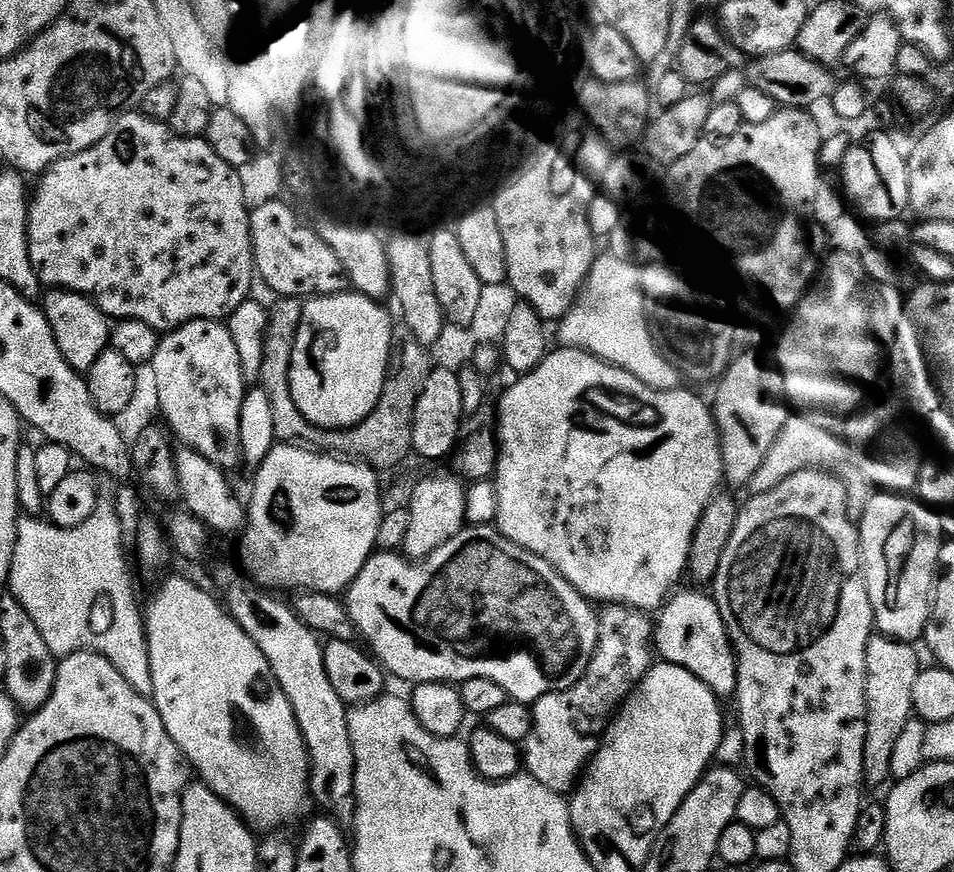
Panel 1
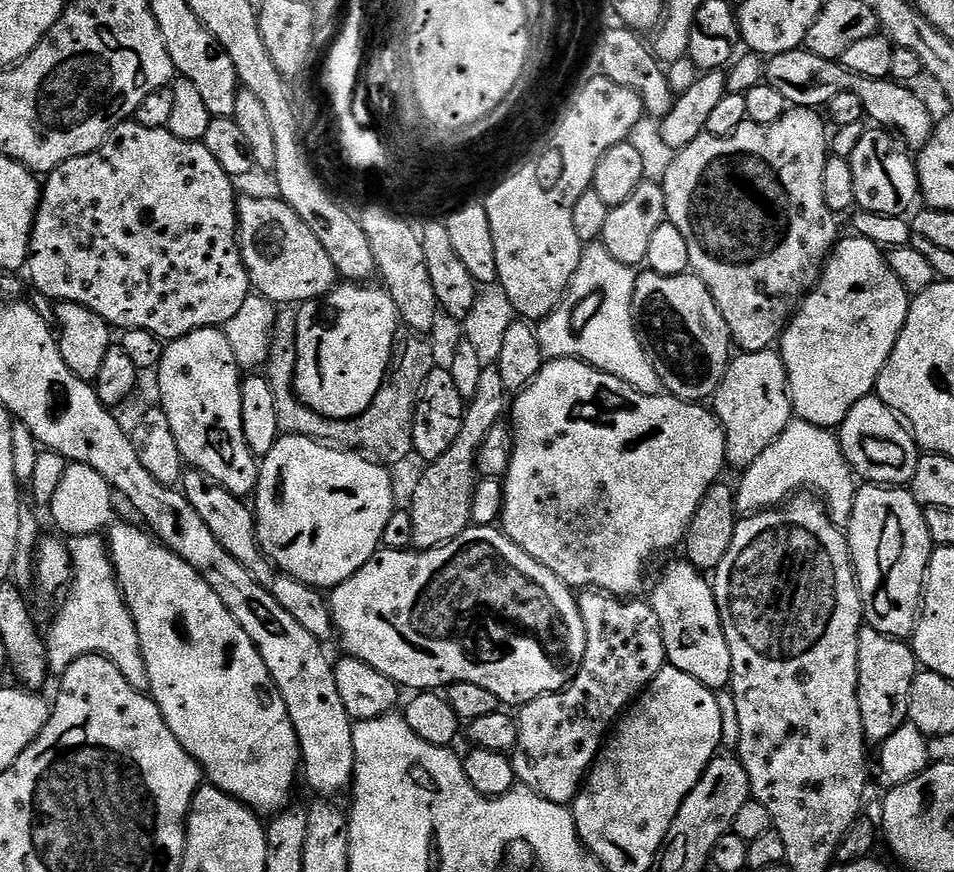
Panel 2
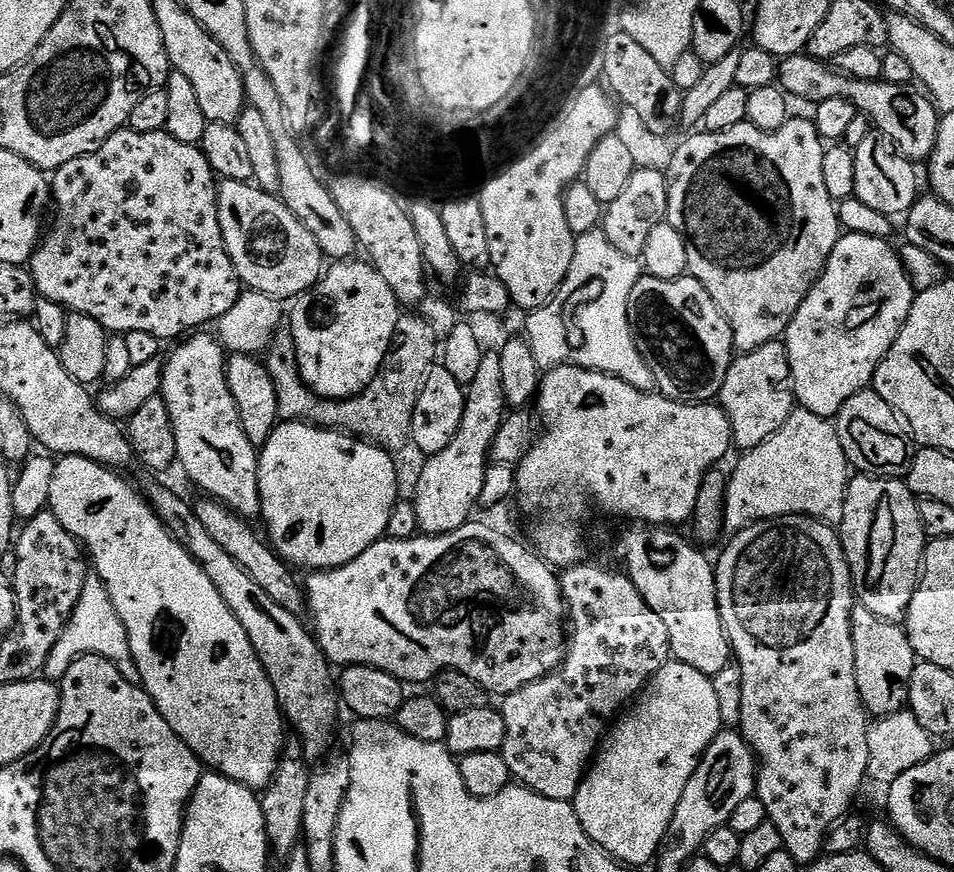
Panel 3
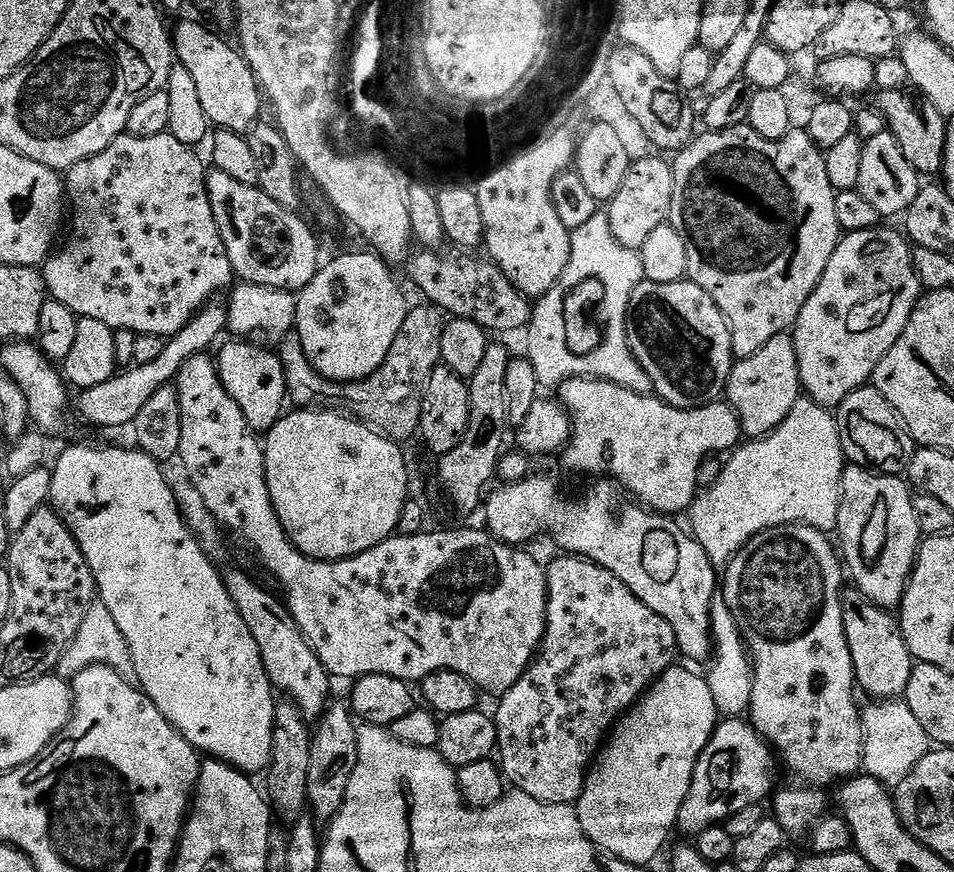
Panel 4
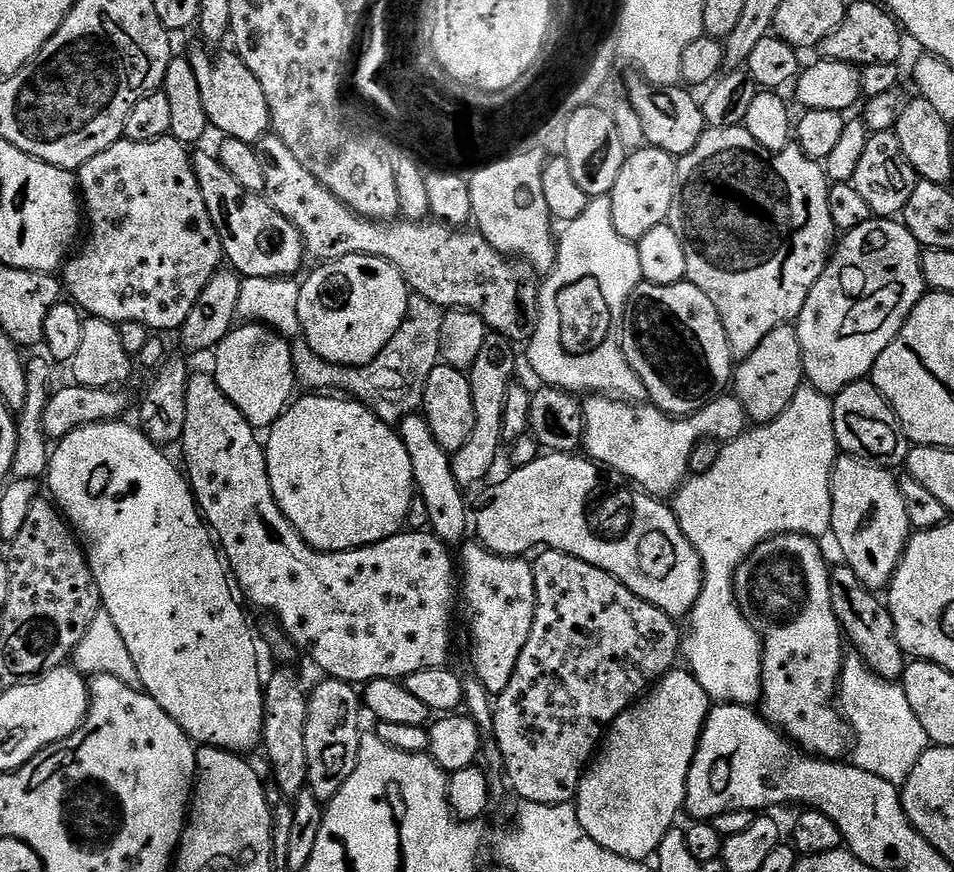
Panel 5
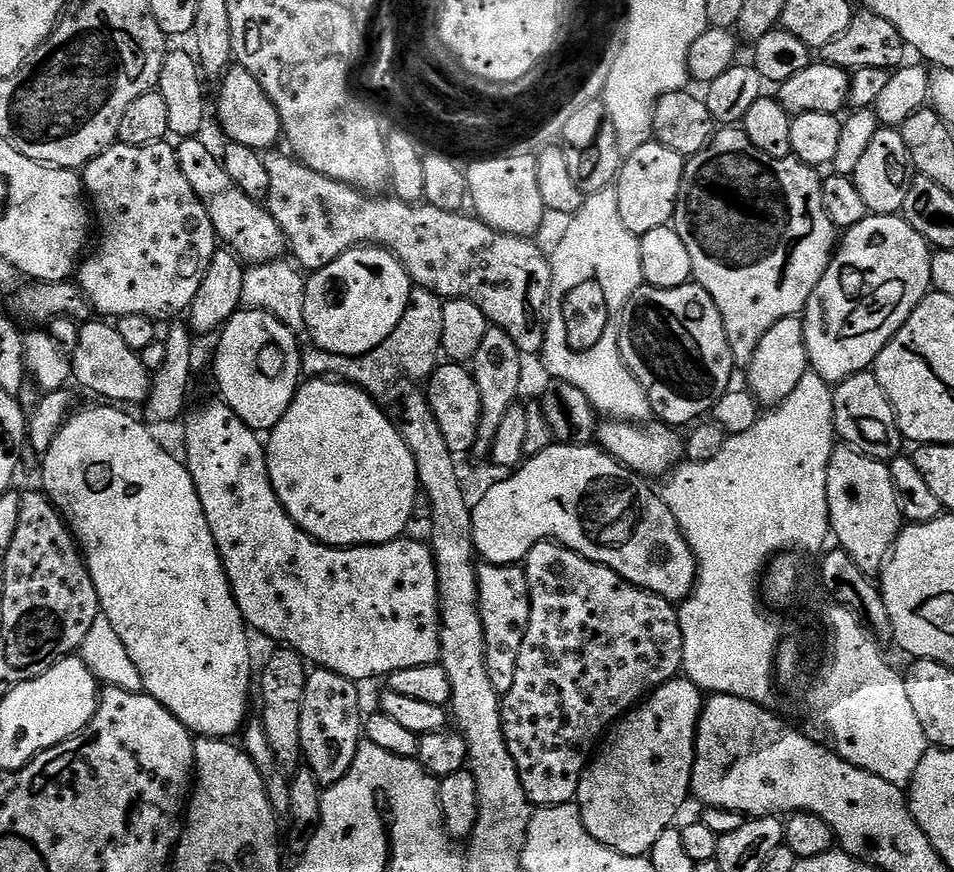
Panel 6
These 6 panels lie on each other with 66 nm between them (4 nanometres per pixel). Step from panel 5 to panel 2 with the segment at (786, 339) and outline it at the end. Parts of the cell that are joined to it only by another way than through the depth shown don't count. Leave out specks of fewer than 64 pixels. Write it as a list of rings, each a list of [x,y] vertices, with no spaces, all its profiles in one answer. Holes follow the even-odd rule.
[[[779,351],[740,352],[729,363],[714,397],[714,411],[724,427],[726,460],[737,470],[749,468],[793,419],[792,398],[788,395],[788,375]]]

